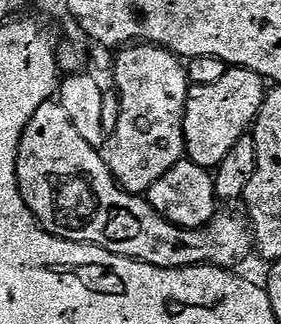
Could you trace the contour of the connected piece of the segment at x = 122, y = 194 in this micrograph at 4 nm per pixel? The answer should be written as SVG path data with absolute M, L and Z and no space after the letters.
M60 101L43 103L31 116L19 144L17 189L41 227L54 238L88 242L112 254L168 270L206 264L233 268L249 250L251 254L255 243L244 217L221 212L207 228L184 230L166 220L142 195L126 192L101 153L79 136Z

